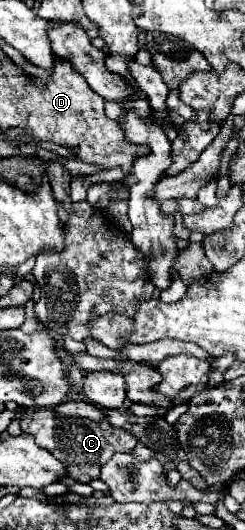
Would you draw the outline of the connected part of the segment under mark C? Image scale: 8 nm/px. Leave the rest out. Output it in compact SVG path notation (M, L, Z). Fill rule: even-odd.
M37 411L33 415L21 417L21 429L23 433L29 433L35 437L37 445L47 449L55 459L59 459L67 467L67 475L73 477L79 483L89 483L93 479L99 479L101 465L113 457L113 453L129 453L137 437L129 433L127 429L113 427L109 421L89 421L79 417L59 417L53 411Z

